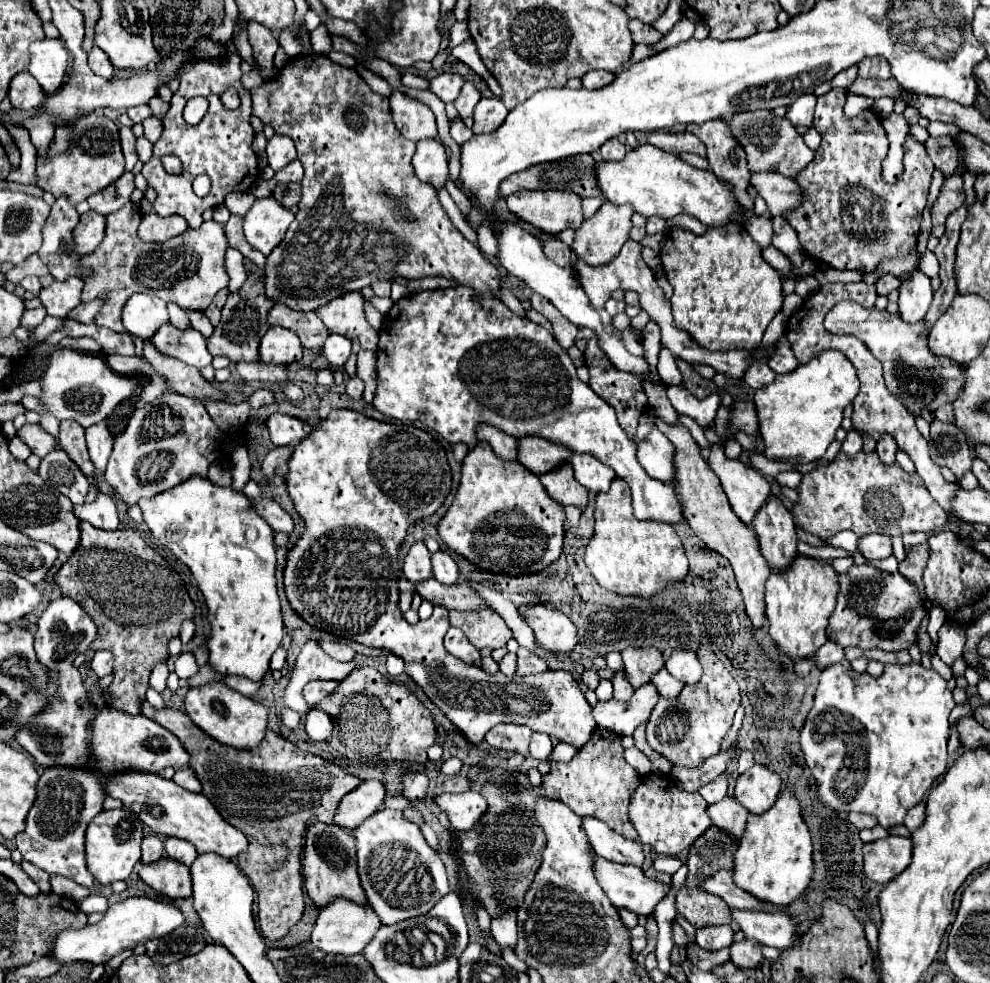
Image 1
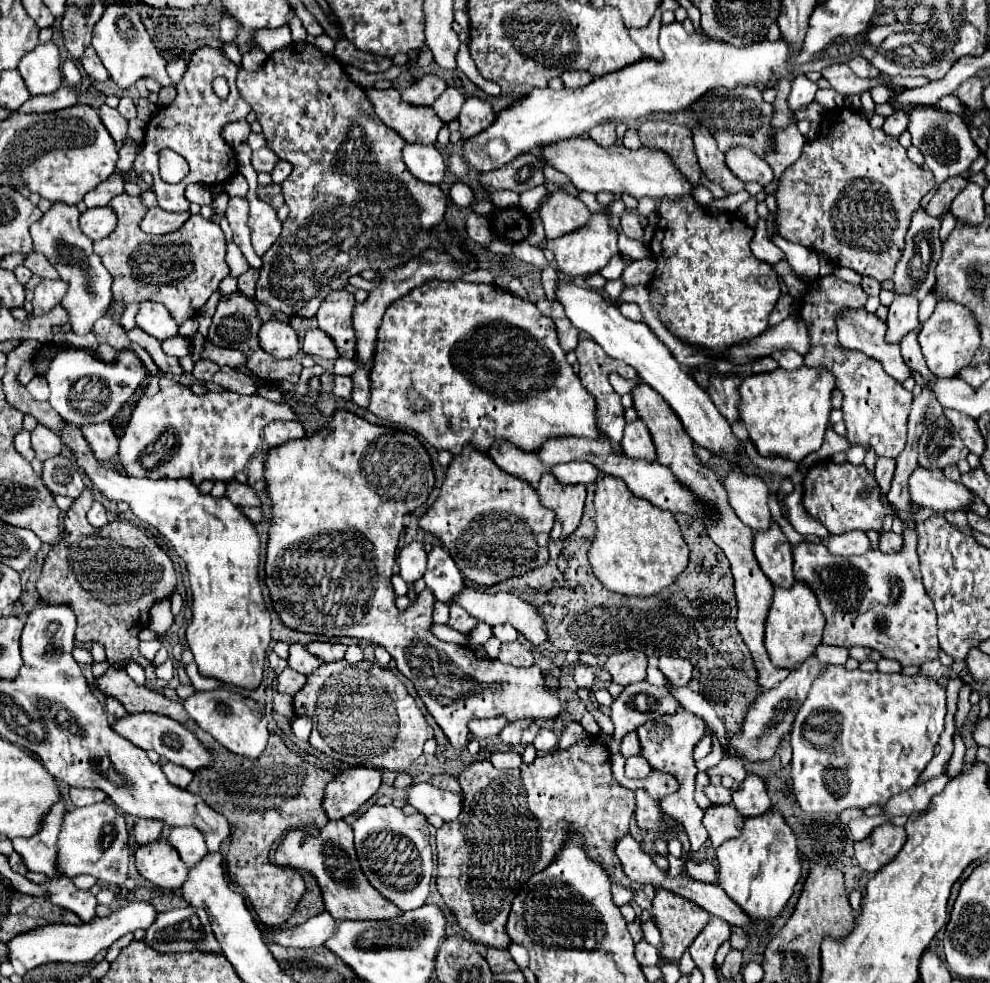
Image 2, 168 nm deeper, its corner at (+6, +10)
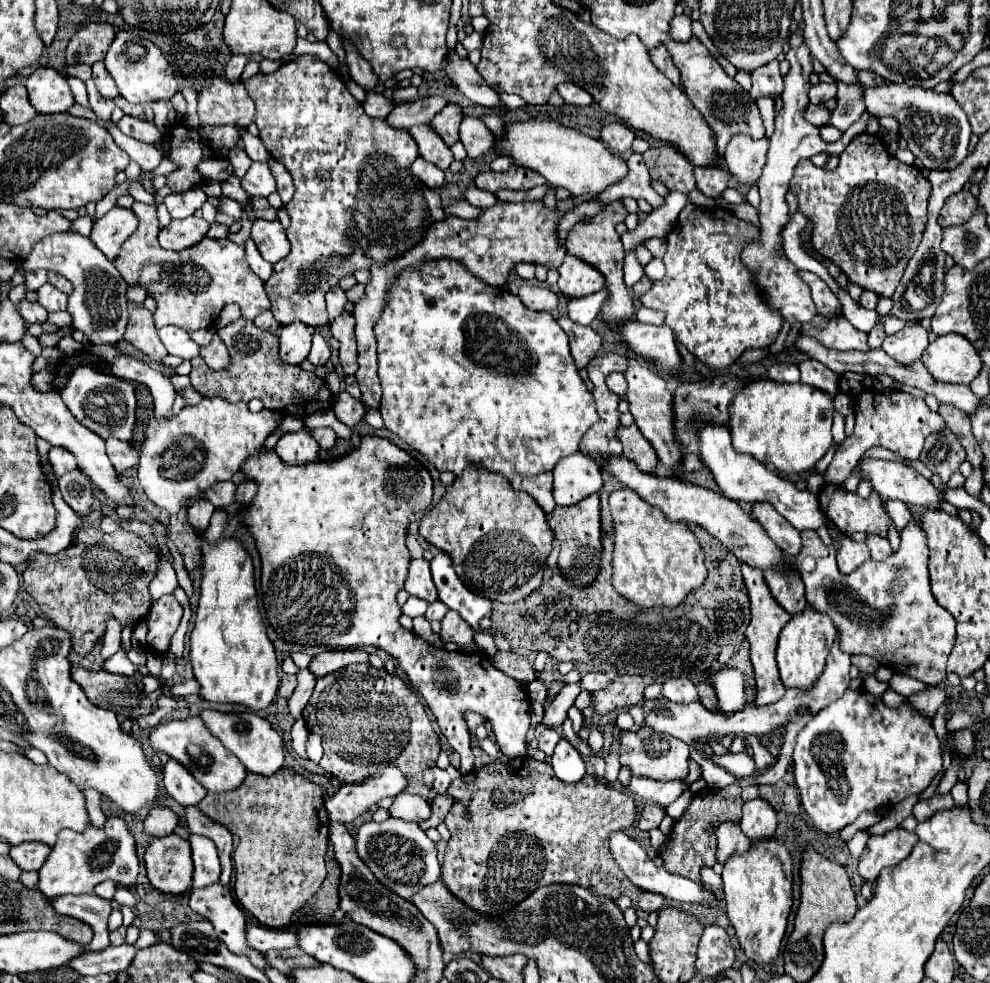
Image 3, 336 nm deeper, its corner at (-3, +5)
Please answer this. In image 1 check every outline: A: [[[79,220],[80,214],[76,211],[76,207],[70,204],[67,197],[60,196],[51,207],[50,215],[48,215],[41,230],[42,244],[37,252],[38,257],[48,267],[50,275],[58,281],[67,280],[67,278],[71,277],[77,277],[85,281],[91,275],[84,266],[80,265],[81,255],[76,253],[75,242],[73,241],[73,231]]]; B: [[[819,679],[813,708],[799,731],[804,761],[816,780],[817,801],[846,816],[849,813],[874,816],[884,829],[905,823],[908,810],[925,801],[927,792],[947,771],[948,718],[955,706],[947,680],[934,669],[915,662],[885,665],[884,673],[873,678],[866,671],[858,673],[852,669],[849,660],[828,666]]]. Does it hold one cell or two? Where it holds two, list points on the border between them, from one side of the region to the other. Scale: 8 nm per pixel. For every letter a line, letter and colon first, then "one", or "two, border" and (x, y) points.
A: one
B: one

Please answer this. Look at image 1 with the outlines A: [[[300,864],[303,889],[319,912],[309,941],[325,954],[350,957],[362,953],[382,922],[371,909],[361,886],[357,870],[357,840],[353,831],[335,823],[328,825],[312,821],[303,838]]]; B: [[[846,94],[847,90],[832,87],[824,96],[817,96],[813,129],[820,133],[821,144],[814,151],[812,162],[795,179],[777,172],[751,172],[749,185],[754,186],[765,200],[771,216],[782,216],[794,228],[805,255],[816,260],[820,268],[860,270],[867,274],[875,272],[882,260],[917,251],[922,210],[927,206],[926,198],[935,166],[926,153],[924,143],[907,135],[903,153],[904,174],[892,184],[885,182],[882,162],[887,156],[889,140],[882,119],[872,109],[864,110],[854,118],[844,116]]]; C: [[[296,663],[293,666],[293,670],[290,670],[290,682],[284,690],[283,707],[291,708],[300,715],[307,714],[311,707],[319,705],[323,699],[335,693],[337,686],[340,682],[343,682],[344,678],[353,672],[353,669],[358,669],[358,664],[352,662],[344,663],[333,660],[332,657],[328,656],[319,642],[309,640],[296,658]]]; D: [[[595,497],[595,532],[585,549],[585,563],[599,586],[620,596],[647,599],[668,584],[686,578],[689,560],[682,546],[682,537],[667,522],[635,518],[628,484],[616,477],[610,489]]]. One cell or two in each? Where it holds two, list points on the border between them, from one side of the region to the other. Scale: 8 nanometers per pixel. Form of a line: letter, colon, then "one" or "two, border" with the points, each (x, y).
A: two, border (317, 907), (324, 906), (334, 897), (344, 897), (358, 905), (370, 908)
B: two, border (795, 178), (802, 200), (796, 207), (789, 209), (781, 215)
C: two, border (339, 682), (333, 679), (312, 679), (301, 690), (302, 699), (310, 707)
D: one

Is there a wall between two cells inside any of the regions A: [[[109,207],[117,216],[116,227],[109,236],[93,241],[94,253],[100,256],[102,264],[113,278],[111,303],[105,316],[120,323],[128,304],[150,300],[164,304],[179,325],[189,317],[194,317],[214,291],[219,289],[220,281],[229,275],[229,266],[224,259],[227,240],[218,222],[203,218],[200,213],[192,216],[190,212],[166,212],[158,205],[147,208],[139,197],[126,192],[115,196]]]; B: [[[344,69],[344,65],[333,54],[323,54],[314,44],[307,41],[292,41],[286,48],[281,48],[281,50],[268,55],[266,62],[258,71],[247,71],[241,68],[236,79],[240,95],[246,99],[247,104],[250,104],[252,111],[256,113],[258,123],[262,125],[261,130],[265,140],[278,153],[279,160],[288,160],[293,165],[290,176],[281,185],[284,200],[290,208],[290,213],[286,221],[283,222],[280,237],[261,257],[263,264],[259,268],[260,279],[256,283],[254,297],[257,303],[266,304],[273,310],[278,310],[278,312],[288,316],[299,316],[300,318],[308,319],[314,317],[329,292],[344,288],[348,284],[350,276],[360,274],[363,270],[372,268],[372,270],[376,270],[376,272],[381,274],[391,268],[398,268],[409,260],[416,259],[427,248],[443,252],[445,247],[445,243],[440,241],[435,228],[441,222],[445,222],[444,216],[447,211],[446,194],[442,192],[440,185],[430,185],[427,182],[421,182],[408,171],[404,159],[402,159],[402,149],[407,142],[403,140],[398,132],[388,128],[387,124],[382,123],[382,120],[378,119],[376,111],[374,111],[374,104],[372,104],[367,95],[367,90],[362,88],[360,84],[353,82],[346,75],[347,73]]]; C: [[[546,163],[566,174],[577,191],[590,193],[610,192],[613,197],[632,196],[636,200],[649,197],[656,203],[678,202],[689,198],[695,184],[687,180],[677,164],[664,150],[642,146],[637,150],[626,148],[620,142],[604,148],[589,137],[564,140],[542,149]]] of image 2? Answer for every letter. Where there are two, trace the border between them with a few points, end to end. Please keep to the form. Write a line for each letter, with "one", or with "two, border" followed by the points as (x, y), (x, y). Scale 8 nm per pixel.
A: two, border (149, 208), (138, 222), (138, 226), (150, 234), (159, 235), (173, 231), (191, 215)
B: one
C: one

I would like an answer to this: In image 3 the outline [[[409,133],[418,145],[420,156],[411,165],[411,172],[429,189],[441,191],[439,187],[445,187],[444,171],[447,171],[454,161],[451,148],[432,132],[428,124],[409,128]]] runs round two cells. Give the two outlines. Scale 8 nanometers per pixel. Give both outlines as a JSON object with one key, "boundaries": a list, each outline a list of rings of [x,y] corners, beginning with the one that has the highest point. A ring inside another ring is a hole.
{"boundaries":[[[[416,125],[414,128],[409,128],[409,133],[415,139],[418,145],[418,154],[422,159],[443,172],[449,169],[454,161],[451,148],[444,144],[444,141],[440,140],[435,132],[432,132],[430,125]]],[[[417,157],[416,161],[413,162],[413,165],[411,165],[411,172],[429,189],[441,191],[439,187],[445,187],[445,172],[425,161],[422,157]]]]}

